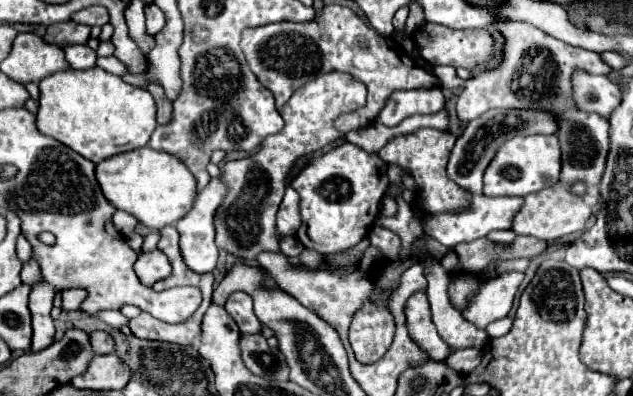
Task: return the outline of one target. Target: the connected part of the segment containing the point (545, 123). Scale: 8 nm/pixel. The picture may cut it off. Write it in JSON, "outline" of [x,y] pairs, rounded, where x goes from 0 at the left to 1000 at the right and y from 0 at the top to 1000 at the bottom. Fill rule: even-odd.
{"outline":[[[769,278],[763,293],[741,308],[731,338],[719,359],[719,379],[712,384],[712,404],[706,419],[706,439],[725,470],[738,470],[747,490],[763,490],[763,434],[779,404],[785,374],[804,354],[807,343],[820,338],[877,338],[883,328],[880,293],[867,278]]]}

